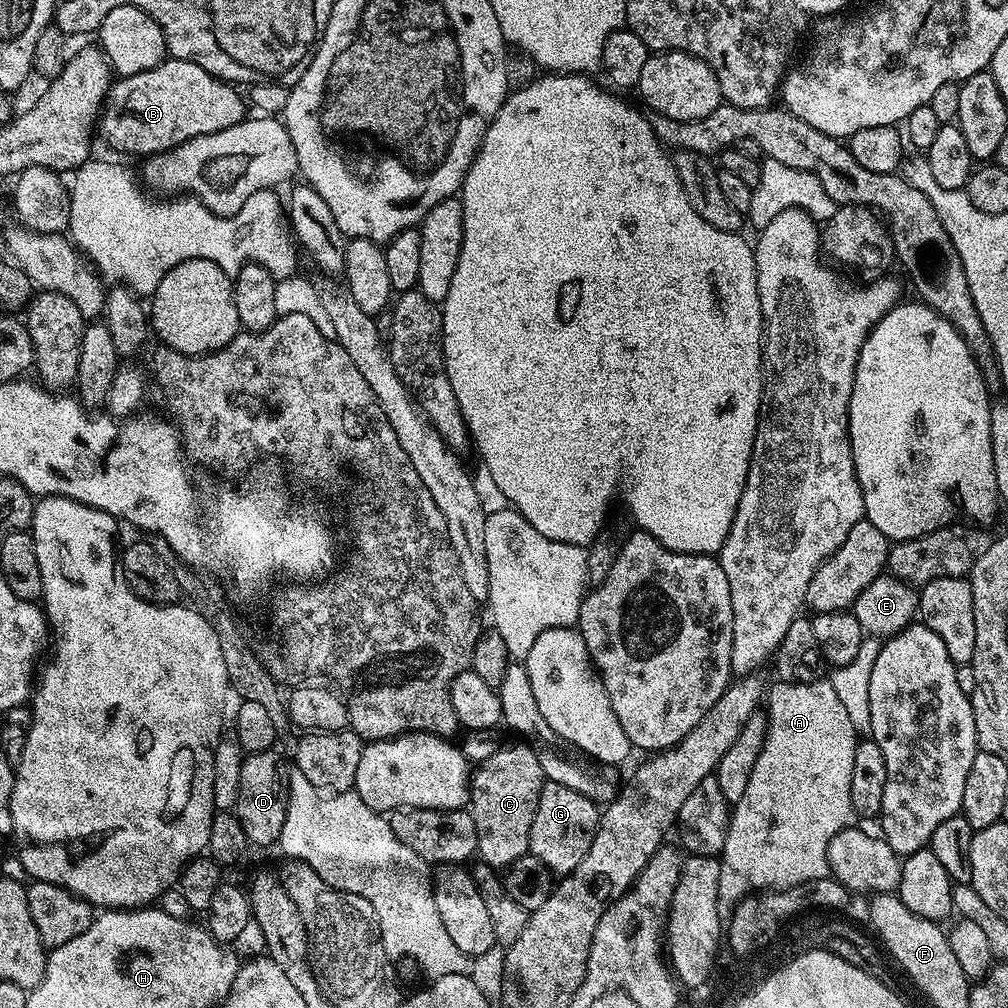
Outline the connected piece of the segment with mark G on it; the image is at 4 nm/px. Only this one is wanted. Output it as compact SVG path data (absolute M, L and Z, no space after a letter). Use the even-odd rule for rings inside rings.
M545 783L538 798L534 822L530 826L529 853L537 856L552 871L553 877L569 876L574 866L578 866L578 862L586 858L590 842L594 842L596 827L600 824L600 813L597 801L589 796L578 794L578 790L570 790L570 786Z

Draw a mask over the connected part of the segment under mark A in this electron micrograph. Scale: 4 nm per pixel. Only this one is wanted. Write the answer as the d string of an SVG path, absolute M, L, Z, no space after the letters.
M824 678L808 684L777 683L773 688L771 685L766 696L768 732L764 745L741 800L731 809L724 849L718 853L721 866L718 902L724 910L735 909L749 893L793 888L812 880L825 879L830 872L832 840L854 820L850 773L854 770L858 735L841 699L834 692L834 686Z

